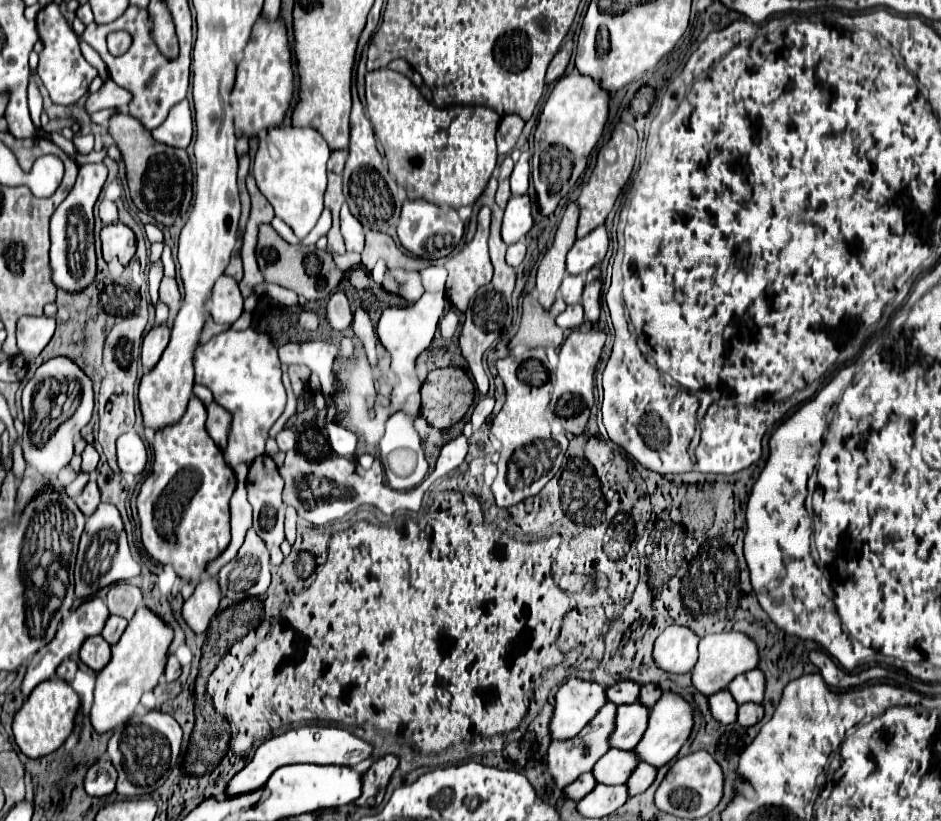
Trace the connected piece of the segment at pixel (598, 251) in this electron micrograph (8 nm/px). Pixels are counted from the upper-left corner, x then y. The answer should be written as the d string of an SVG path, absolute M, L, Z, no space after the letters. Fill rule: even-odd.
M598 227L596 231L588 233L584 239L578 239L574 247L568 253L566 271L572 275L584 273L592 269L596 263L600 263L606 257L608 251L608 233L606 227Z

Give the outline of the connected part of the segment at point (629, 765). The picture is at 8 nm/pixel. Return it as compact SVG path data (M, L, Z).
M610 749L608 753L604 753L604 757L600 757L600 761L596 761L596 765L592 767L592 775L596 783L624 785L636 765L638 761L632 751Z

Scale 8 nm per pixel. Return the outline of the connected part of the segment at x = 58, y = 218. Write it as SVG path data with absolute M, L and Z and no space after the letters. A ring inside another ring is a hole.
M86 163L80 167L76 185L60 203L50 221L50 267L52 281L66 293L80 293L96 281L96 251L94 251L94 203L106 183L108 169L104 163Z

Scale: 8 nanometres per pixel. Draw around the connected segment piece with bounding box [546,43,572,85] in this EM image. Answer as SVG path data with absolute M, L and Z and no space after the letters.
M564 43L560 47L560 51L556 53L556 57L552 59L550 67L548 67L548 73L546 73L546 85L554 83L568 67L568 61L570 61L570 55L572 55L572 43Z

